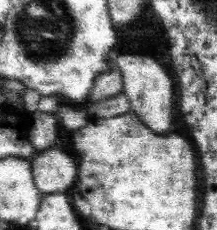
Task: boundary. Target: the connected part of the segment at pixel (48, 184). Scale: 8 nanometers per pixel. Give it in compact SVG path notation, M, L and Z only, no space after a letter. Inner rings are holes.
M56 145L42 150L30 159L33 168L33 175L38 190L43 194L52 194L54 190L58 192L68 192L74 182L76 182L79 169L79 159L72 152L72 150L62 150L62 148L56 148Z

